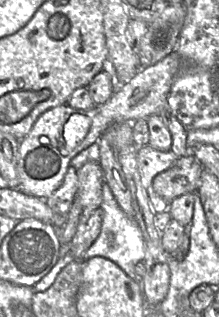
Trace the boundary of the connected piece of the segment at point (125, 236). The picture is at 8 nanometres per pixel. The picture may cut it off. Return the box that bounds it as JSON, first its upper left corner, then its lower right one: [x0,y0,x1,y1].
[76,183,146,296]

